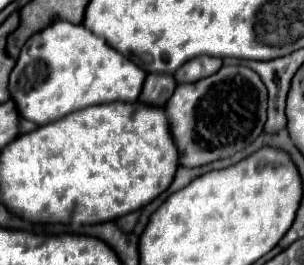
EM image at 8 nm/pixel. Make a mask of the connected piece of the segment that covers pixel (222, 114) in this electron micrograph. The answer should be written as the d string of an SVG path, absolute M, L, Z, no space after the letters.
M228 65L222 67L216 75L208 79L200 79L200 83L182 83L176 87L174 95L166 103L166 113L170 119L172 135L178 143L180 151L180 165L184 167L198 167L206 165L216 159L232 157L234 153L242 151L248 145L248 131L250 131L250 143L260 135L266 123L266 91L260 77L242 65Z

